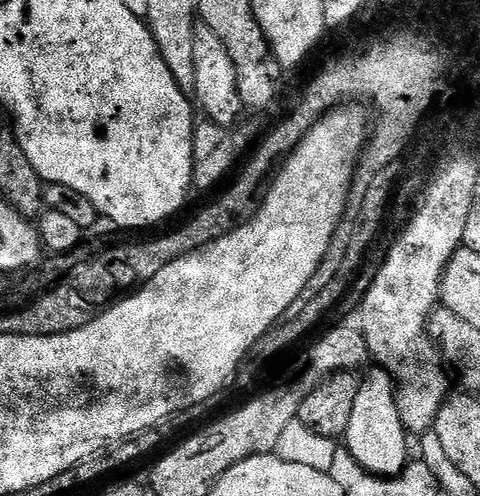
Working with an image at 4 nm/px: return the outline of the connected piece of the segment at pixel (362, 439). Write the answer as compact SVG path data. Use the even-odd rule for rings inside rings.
M375 370L360 380L358 398L354 398L354 414L343 439L350 455L373 476L397 476L409 463L408 439L402 418L396 405L396 385L389 372ZM348 440L348 441L347 441Z

